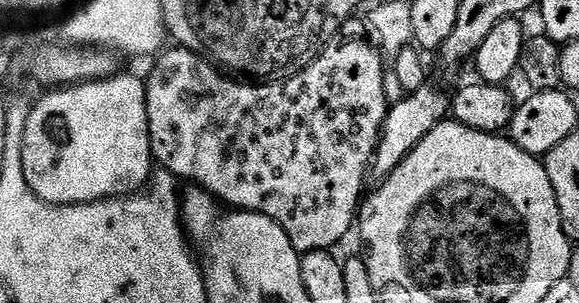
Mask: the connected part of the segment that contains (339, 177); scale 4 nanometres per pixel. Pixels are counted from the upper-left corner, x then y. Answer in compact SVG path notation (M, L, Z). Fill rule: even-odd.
M347 41L344 45L339 45L340 43L332 43L324 49L323 54L321 54L308 69L303 69L297 75L287 78L286 81L281 81L278 83L244 83L239 79L232 79L230 76L224 75L220 70L216 69L214 65L210 65L204 57L198 57L193 51L184 49L182 47L174 47L175 49L170 49L170 47L164 48L162 52L154 58L155 66L151 69L151 74L145 77L145 84L147 87L147 122L149 123L149 139L151 140L151 155L152 158L157 162L158 168L160 170L172 173L177 179L182 179L184 182L190 183L192 186L200 187L207 190L208 193L214 195L220 202L226 203L228 201L228 206L234 207L239 211L246 211L249 213L263 213L269 219L274 221L281 226L281 228L287 232L289 235L289 243L293 243L293 247L300 253L312 253L318 249L326 249L328 251L334 250L335 244L338 241L343 241L347 237L347 232L352 232L353 226L356 224L357 218L359 216L359 207L361 204L361 198L364 196L365 188L363 189L363 184L367 181L367 173L369 177L369 170L372 168L373 162L375 160L375 152L379 146L379 136L383 130L383 124L387 118L387 111L389 108L389 98L387 95L387 78L388 74L383 73L383 60L385 60L384 54L380 52L378 48L375 49L371 45L366 45L363 41Z

